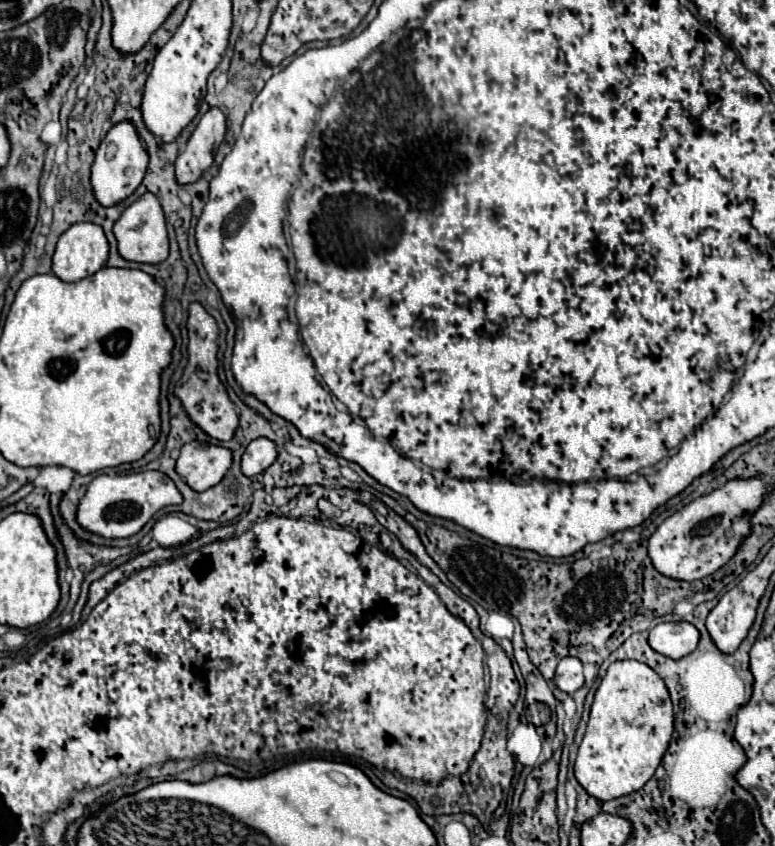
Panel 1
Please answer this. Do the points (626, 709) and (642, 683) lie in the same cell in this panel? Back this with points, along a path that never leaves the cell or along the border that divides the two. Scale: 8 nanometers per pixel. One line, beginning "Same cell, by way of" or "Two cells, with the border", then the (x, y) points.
Same cell, by way of (638, 698)

